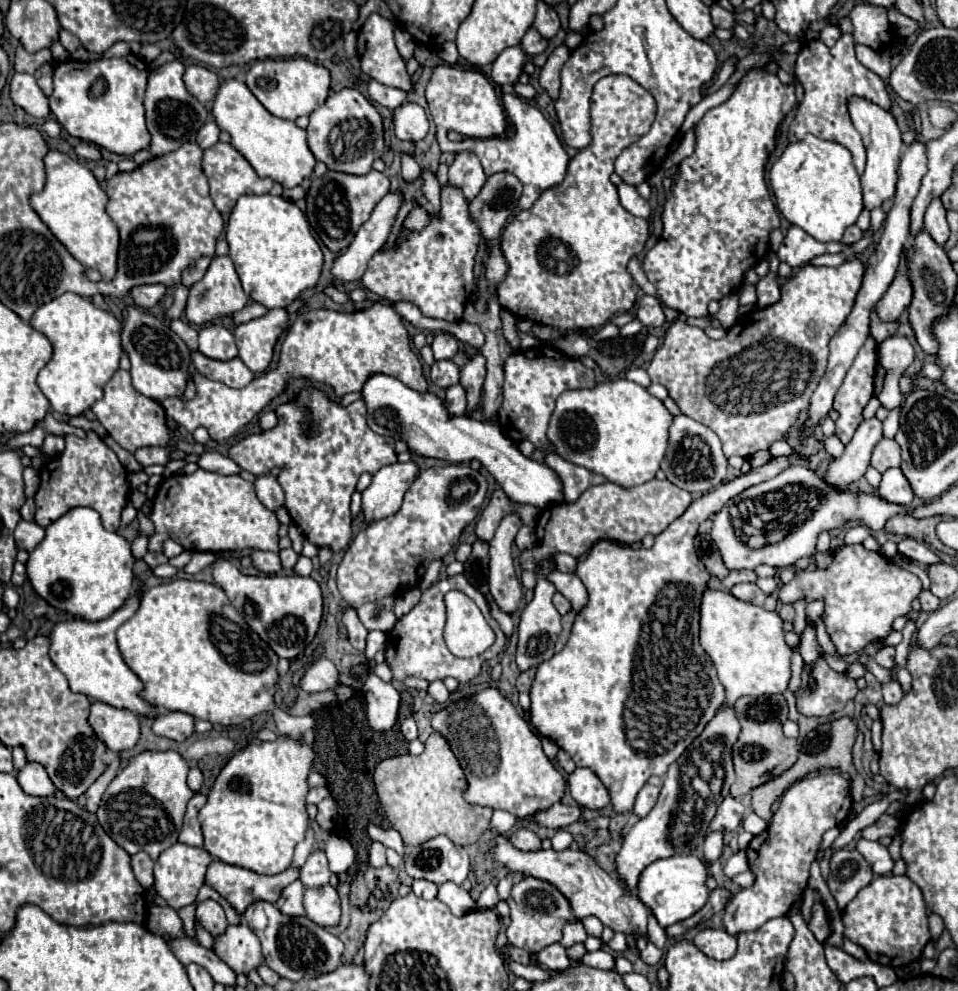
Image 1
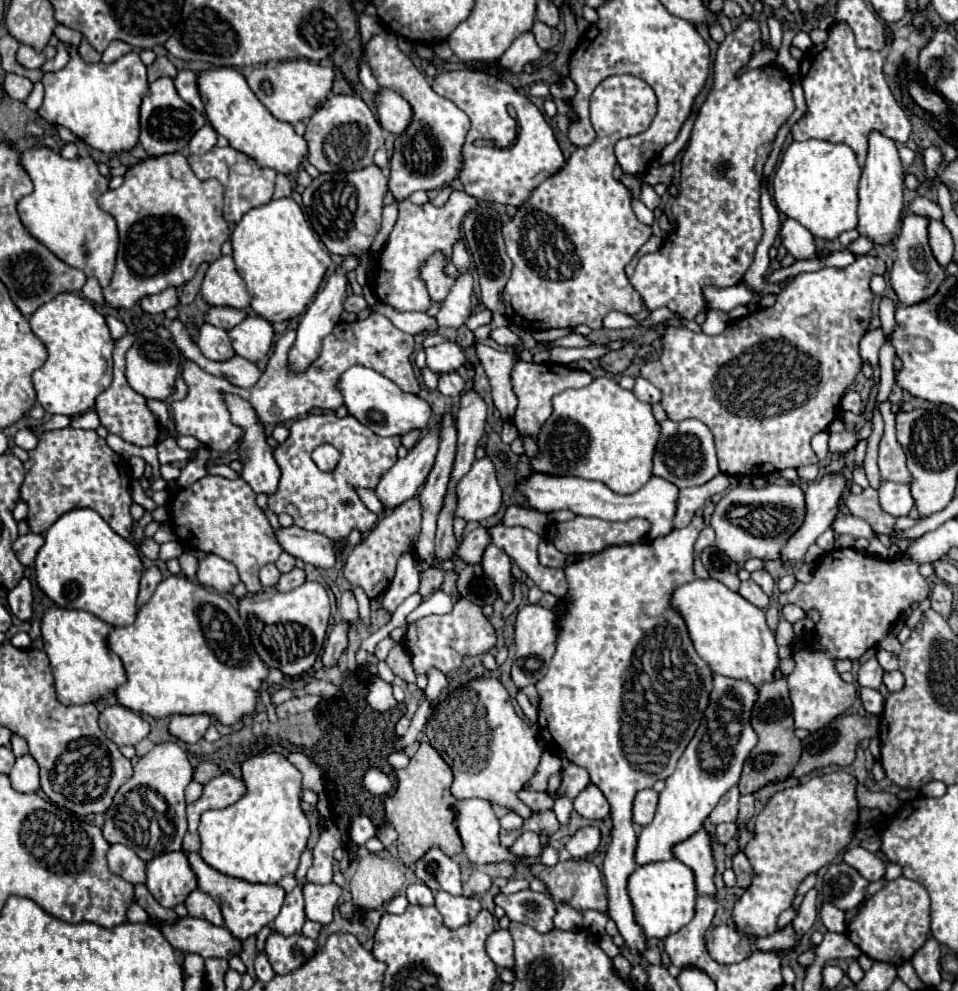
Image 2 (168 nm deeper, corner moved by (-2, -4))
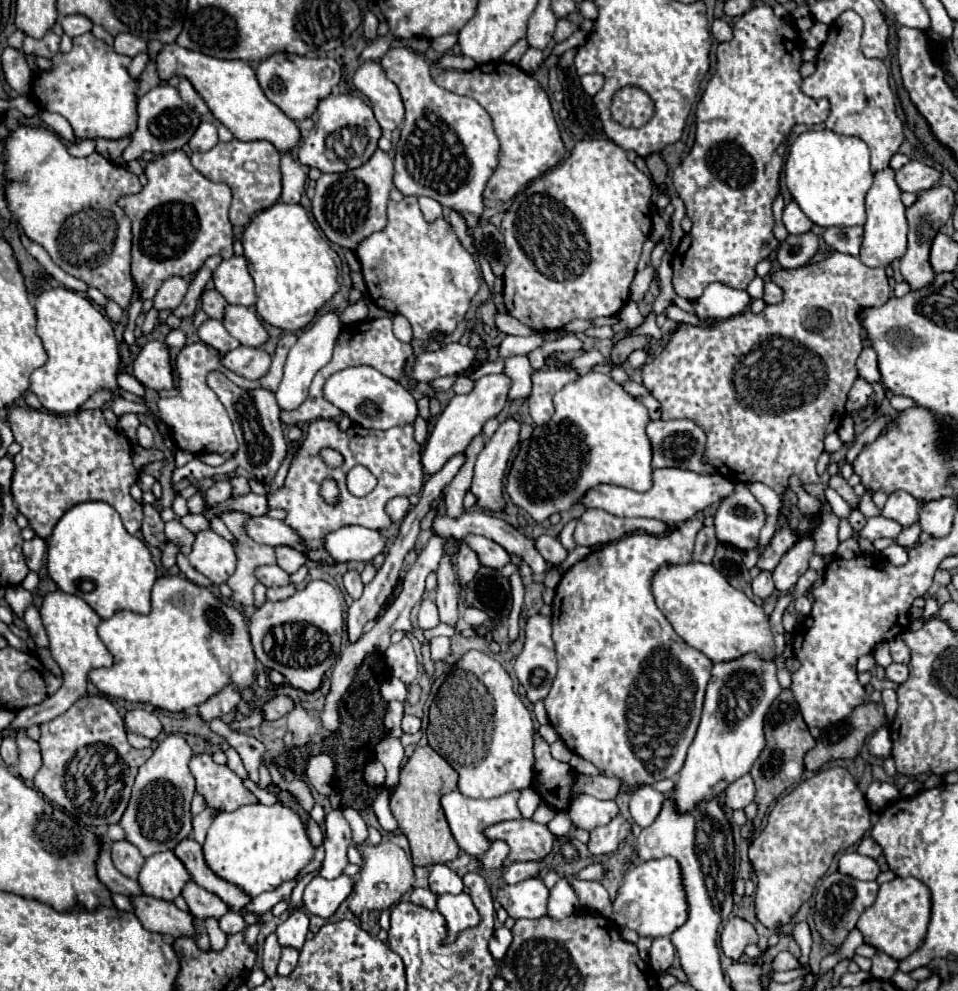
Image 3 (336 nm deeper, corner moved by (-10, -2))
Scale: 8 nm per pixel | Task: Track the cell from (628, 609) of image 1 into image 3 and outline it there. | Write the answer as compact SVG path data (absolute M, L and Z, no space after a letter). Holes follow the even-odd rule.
M688 519L680 527L676 527L674 531L664 533L664 535L632 533L632 535L620 539L620 541L608 543L608 545L592 551L586 559L578 561L570 571L566 571L562 575L562 581L556 587L556 597L554 597L554 603L552 603L552 627L554 627L554 635L552 637L554 637L554 643L556 643L558 673L556 673L556 679L552 683L552 689L550 689L548 697L544 699L550 725L554 727L554 731L560 735L560 739L566 743L566 747L574 755L584 757L586 761L596 765L602 775L616 777L616 779L622 781L622 785L626 785L630 789L638 789L642 785L652 785L652 783L662 781L662 779L674 779L678 775L678 771L682 769L682 765L684 765L686 751L688 751L688 747L690 747L690 743L692 743L692 739L696 735L698 723L700 723L704 693L706 693L706 685L710 681L710 669L712 669L714 663L704 653L700 653L698 649L692 649L690 645L686 645L686 641L674 631L670 621L658 609L654 593L652 593L652 577L664 565L684 565L684 563L692 561L692 549L694 549L696 533L702 527L704 527L704 523L700 519Z

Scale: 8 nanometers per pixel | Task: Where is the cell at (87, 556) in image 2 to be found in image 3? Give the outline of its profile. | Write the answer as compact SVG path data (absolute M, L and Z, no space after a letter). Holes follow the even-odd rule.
M102 501L78 503L70 511L66 511L62 519L56 523L48 541L48 575L58 585L60 591L84 599L102 619L108 619L118 611L146 615L150 611L150 591L158 579L156 565L146 543L130 535L124 529L120 515L114 511L114 507Z

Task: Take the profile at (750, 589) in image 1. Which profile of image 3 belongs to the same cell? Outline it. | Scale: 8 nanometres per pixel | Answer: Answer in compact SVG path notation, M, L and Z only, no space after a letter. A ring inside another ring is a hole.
M762 571L756 579L752 579L752 589L754 589L754 595L758 595L760 599L768 599L776 591L772 575L768 571Z

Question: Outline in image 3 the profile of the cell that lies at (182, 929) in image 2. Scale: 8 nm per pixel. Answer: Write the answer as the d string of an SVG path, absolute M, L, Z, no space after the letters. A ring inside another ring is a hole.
M148 895L134 897L132 903L136 907L136 917L144 925L144 929L174 939L196 937L194 915L190 911L180 911L174 903Z

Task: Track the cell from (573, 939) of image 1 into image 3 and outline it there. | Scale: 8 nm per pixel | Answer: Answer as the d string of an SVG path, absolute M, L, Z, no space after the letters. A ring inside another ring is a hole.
M562 877L552 889L550 889L550 899L548 899L548 915L552 919L564 919L570 917L572 913L580 913L582 905L576 897L576 893L572 893L572 887L568 885L568 881Z

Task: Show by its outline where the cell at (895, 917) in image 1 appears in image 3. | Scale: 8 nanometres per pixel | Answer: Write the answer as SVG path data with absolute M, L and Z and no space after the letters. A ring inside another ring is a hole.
M896 877L880 885L874 905L870 905L858 919L858 929L864 935L864 943L876 947L878 951L888 953L892 959L900 961L914 953L928 931L932 915L932 893L916 877Z

